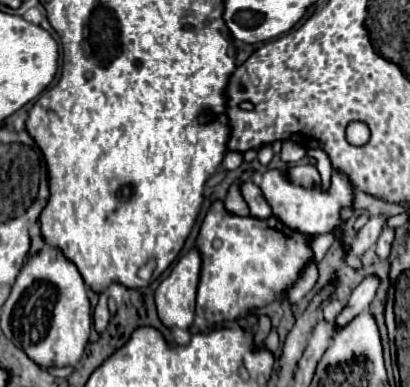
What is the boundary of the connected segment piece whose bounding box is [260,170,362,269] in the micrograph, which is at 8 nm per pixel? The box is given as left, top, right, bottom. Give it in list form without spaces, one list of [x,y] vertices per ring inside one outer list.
[[[266,170],[262,174],[262,182],[260,182],[260,190],[266,198],[266,202],[270,204],[272,212],[276,218],[280,218],[288,228],[298,230],[298,232],[308,232],[308,234],[328,234],[334,232],[336,238],[342,242],[344,248],[344,260],[350,262],[350,267],[360,269],[362,264],[358,256],[350,254],[350,246],[346,242],[344,236],[344,220],[340,216],[342,208],[354,208],[354,184],[348,180],[346,174],[334,170],[332,172],[332,180],[328,190],[322,188],[300,188],[296,184],[292,184],[282,172],[278,170]]]

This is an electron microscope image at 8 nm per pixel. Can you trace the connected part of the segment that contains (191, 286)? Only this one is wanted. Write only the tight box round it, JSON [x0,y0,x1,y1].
[156,246,202,330]

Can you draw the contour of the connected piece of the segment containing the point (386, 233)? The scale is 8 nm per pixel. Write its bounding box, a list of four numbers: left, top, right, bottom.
[376,228,394,258]

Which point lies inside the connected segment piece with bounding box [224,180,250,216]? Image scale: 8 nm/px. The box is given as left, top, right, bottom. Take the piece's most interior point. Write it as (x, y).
(234, 204)

